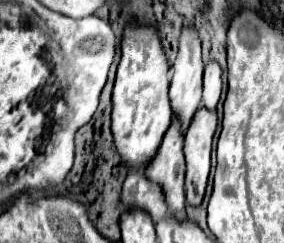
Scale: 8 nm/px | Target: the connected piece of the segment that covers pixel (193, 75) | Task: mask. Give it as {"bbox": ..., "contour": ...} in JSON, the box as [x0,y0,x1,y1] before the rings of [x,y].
{"bbox":[170,28,202,134],"contour":[[[186,28],[180,36],[178,58],[172,66],[172,84],[170,84],[170,104],[172,116],[180,120],[182,134],[194,120],[194,114],[200,108],[202,100],[202,52],[200,38],[194,28]]]}

